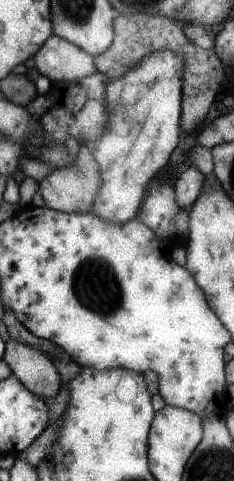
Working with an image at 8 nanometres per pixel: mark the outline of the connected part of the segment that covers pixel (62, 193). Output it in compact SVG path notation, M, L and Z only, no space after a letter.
M81 144L75 162L65 166L65 168L57 168L47 178L43 178L43 181L40 182L38 193L45 200L45 207L49 209L69 214L85 214L93 210L103 183L100 165L97 164L93 154L89 152L89 148L85 144Z

